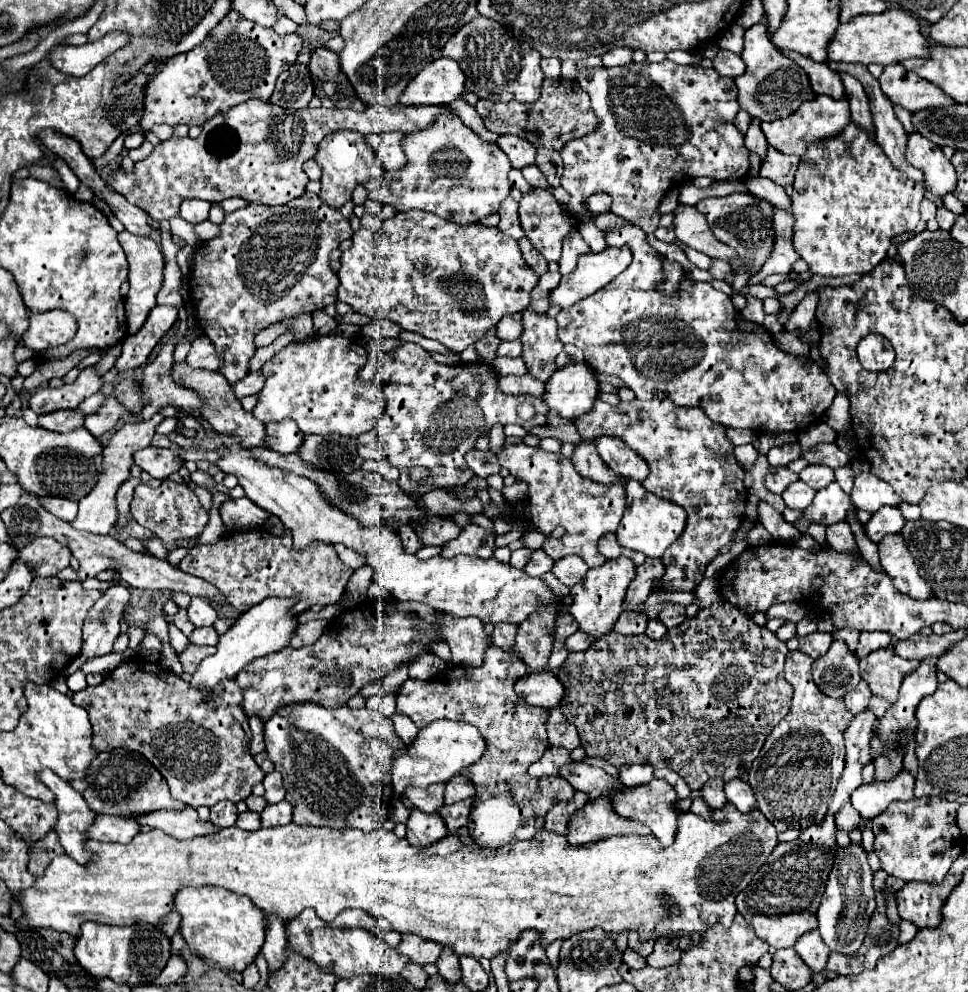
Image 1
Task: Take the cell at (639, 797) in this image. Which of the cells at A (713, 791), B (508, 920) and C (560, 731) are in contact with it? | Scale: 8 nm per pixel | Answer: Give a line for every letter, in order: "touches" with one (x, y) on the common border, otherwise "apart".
A: apart
B: touches (675, 835)
C: apart

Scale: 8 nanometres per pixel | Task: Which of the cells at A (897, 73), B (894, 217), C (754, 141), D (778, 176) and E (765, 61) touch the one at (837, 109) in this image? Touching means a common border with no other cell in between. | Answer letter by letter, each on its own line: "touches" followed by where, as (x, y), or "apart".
A: apart
B: touches (825, 138)
C: touches (763, 133)
D: touches (783, 152)
E: touches (791, 113)

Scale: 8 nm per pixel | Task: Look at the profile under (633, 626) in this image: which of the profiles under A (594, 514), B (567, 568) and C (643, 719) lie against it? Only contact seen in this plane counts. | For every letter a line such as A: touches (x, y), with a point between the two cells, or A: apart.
A: apart
B: apart
C: touches (627, 634)

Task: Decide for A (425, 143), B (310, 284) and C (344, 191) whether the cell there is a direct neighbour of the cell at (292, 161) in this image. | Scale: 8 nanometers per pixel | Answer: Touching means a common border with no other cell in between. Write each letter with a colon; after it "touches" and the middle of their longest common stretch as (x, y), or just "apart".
A: touches (430, 124)
B: touches (267, 204)
C: touches (334, 132)

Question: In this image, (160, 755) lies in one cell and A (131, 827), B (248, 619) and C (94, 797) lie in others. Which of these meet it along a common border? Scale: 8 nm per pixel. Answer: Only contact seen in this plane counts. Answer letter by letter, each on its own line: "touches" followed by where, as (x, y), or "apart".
A: apart
B: touches (214, 686)
C: touches (153, 766)

